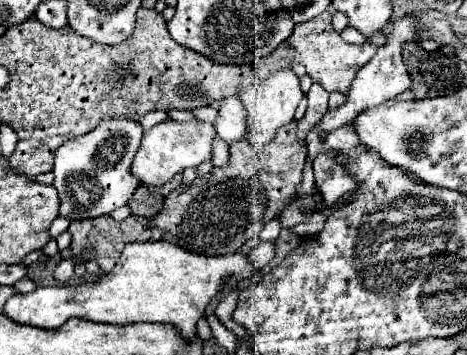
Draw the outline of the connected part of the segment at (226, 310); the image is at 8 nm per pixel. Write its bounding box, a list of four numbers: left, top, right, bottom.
[216,286,246,338]

